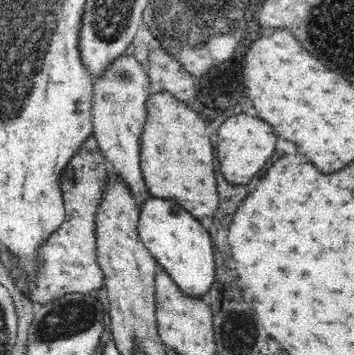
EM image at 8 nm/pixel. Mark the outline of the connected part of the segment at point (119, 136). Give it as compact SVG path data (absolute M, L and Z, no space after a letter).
M123 52L114 58L103 74L95 79L92 92L92 123L94 137L99 143L104 157L113 173L120 173L132 191L133 196L139 196L141 200L152 196L146 190L145 182L142 182L141 170L138 158L138 150L141 143L142 125L145 124L145 102L150 96L150 81L144 67L133 55Z

